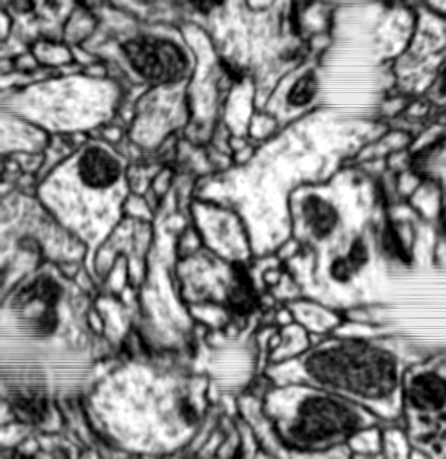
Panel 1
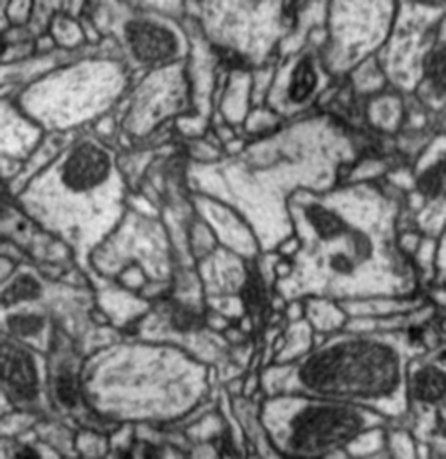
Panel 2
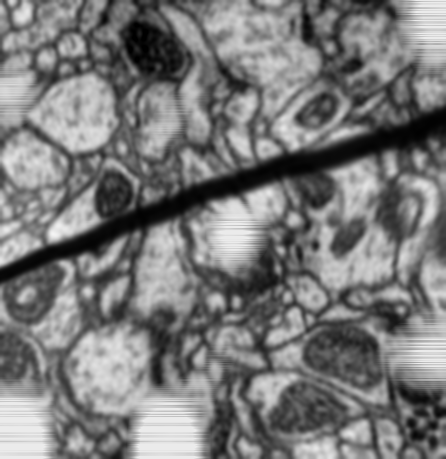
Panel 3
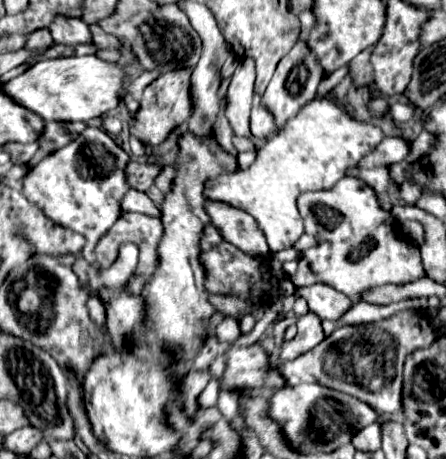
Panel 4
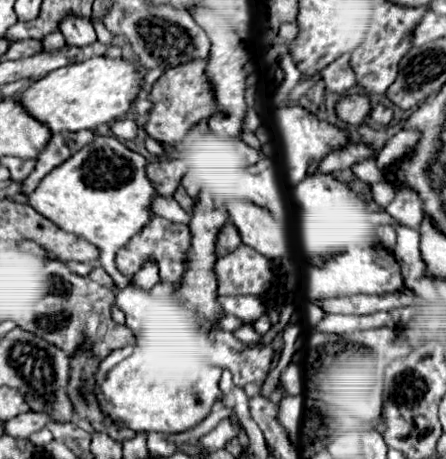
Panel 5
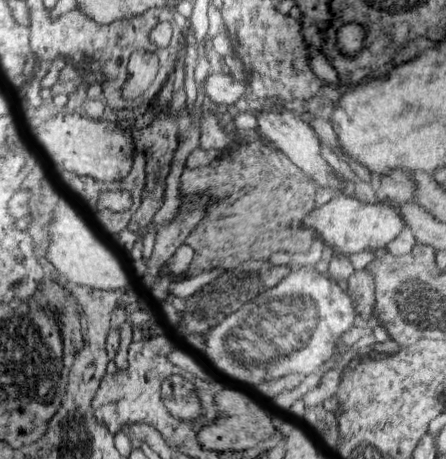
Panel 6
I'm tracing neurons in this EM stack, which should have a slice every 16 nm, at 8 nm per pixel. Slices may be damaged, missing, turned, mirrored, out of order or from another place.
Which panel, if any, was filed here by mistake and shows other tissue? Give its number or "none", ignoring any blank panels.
6

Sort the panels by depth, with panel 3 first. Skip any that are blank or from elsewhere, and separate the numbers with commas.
3, 4, 1, 5, 2

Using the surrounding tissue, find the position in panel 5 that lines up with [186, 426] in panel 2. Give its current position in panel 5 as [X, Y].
[200, 436]

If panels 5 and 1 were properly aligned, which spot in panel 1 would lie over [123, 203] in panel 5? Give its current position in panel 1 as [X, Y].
[108, 200]

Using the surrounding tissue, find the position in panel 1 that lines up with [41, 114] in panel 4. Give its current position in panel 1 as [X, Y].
[44, 127]

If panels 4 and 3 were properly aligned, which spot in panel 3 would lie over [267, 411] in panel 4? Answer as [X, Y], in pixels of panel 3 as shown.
[246, 391]

